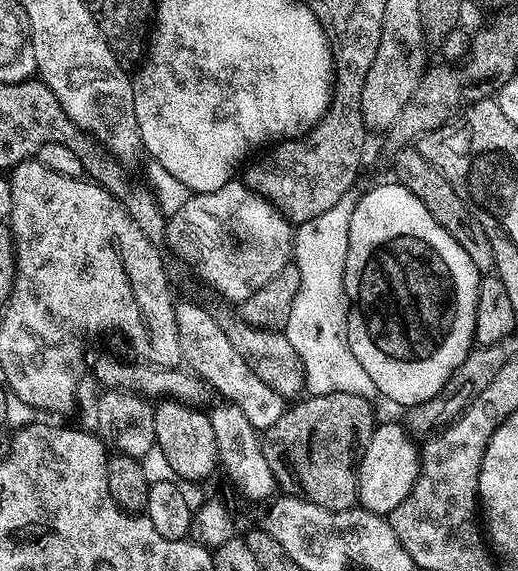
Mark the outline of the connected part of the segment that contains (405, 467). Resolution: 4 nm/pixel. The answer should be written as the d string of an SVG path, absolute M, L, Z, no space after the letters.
M381 421L358 458L358 502L372 513L391 515L392 510L410 496L414 484L420 479L421 447L401 423L400 426L396 422Z

